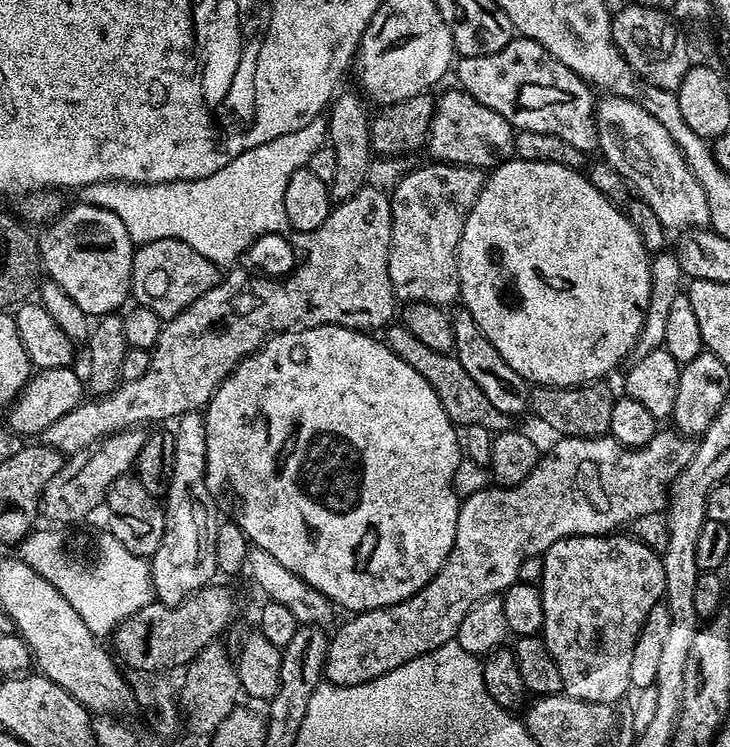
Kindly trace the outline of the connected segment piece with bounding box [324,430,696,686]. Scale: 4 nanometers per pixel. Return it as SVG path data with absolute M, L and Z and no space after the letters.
M675 430L657 431L656 436L641 448L626 448L610 434L594 438L566 436L557 441L549 452L545 451L541 455L526 482L513 488L489 486L463 497L454 546L438 574L434 574L434 578L430 578L422 590L401 604L349 615L348 621L336 633L331 633L324 663L327 683L358 686L430 650L438 650L445 644L453 643L462 618L470 614L476 603L487 596L499 596L511 584L517 583L518 566L522 566L526 558L543 556L545 550L554 546L554 542L571 536L606 536L623 529L620 528L623 524L624 527L631 525L632 521L642 518L642 514L664 512L668 507L672 484L696 453L696 444Z

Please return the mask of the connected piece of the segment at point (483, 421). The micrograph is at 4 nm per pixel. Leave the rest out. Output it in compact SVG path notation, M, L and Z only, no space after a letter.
M400 322L388 325L386 343L391 352L398 354L398 358L402 358L402 362L406 362L406 366L414 366L414 370L418 370L418 374L422 374L422 378L426 378L426 382L430 382L430 390L434 390L434 394L438 394L438 402L442 402L442 410L446 410L446 414L453 424L482 426L487 432L493 434L507 432L513 427L513 417L502 414L502 410L498 410L491 404L490 398L486 398L486 394L482 394L482 390L478 390L474 378L470 378L470 374L466 374L466 370L462 370L462 362L458 362L455 355L430 350L430 346L424 345L419 338L414 338L414 334L410 334L410 330Z

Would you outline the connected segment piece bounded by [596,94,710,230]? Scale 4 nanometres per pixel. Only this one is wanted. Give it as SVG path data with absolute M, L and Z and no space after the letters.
M601 95L596 102L596 125L600 135L598 148L604 151L603 159L614 166L622 178L630 181L637 194L650 202L654 214L662 218L665 229L709 227L710 206L706 206L706 194L698 178L694 178L686 166L674 138L666 134L666 128L641 104L621 96Z

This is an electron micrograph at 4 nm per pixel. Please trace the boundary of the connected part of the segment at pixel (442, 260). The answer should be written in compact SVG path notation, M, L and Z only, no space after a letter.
M428 162L425 168L406 173L396 189L391 189L392 245L388 251L388 273L397 301L441 306L457 303L460 275L456 253L460 251L466 218L484 188L485 179L485 173L478 168Z

